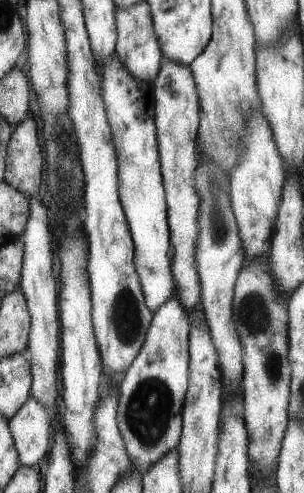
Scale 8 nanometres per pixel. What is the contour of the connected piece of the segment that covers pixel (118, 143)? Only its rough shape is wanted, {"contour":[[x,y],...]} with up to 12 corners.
{"contour":[[116,55],[98,68],[144,303],[174,293],[154,105]]}

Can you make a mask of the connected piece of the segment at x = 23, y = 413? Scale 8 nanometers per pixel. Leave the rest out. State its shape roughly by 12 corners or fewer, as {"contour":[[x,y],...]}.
{"contour":[[29,398],[8,418],[21,465],[48,454],[49,412]]}

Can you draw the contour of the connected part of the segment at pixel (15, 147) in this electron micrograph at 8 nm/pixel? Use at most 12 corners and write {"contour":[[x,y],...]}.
{"contour":[[28,114],[11,131],[2,181],[29,199],[43,152]]}

